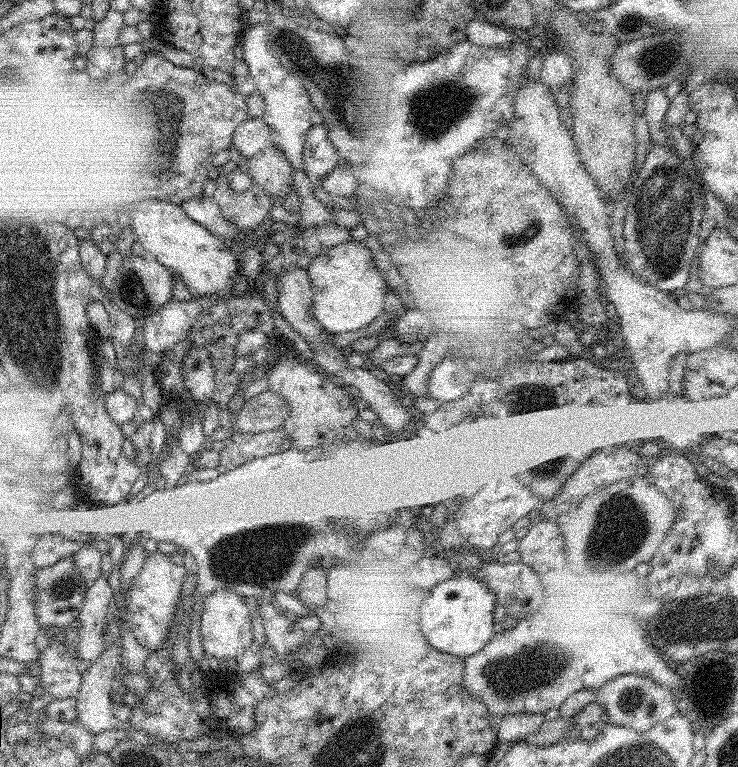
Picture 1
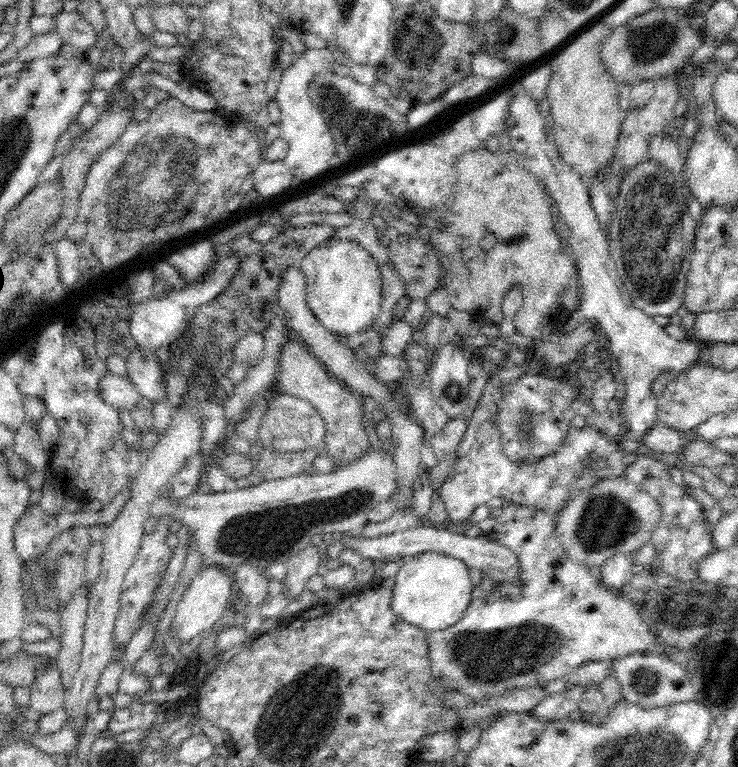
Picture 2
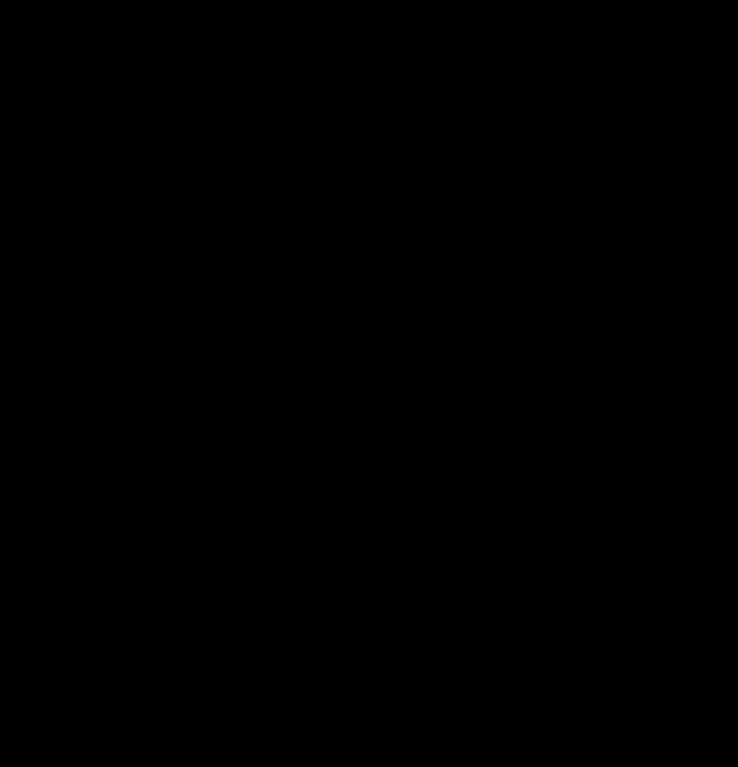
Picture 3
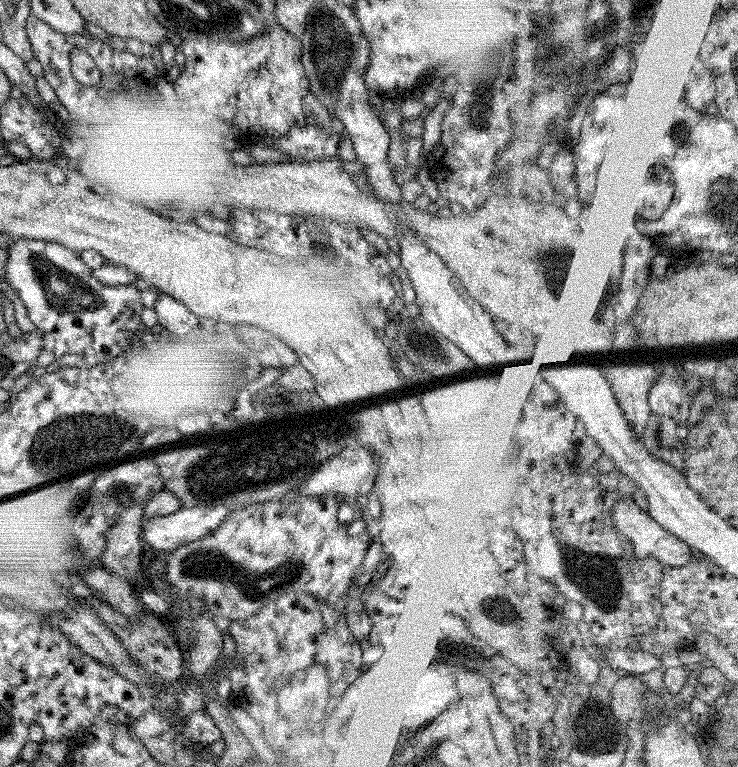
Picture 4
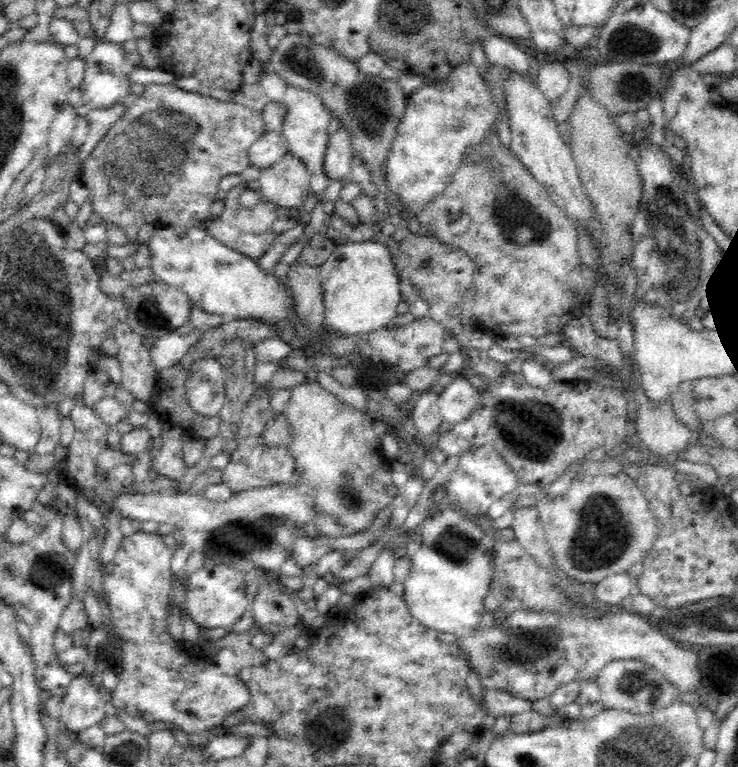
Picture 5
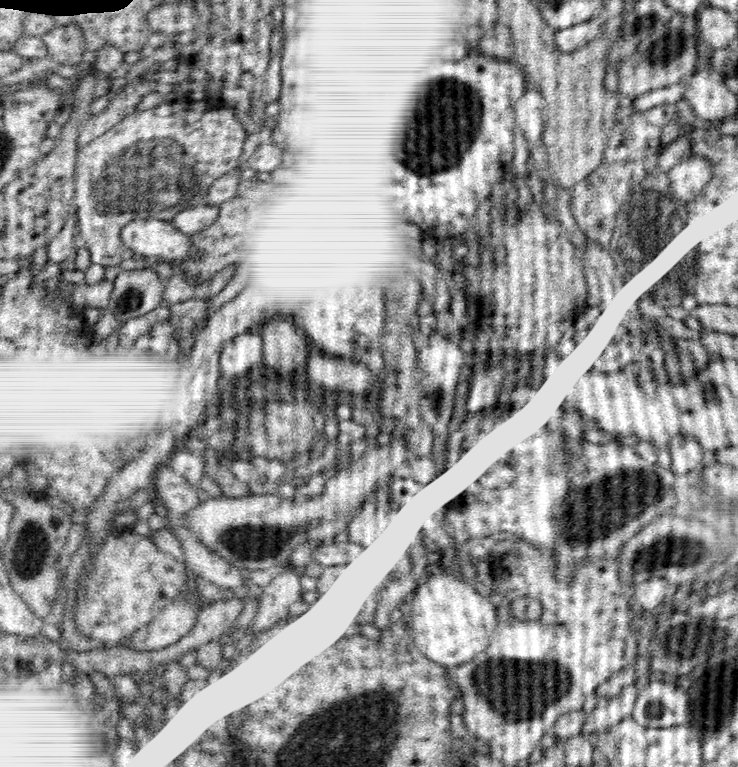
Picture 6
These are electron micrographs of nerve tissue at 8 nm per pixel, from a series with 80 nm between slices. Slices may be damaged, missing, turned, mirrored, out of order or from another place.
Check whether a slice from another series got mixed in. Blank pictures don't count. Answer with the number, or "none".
4

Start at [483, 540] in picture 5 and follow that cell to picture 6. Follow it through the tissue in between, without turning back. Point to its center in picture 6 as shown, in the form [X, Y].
[453, 619]

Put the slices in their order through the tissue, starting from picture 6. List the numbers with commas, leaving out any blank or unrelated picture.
6, 2, 1, 5

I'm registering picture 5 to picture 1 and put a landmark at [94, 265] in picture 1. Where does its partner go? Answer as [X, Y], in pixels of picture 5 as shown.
[106, 295]

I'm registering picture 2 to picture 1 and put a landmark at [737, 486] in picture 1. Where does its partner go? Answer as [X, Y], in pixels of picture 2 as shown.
[712, 482]

